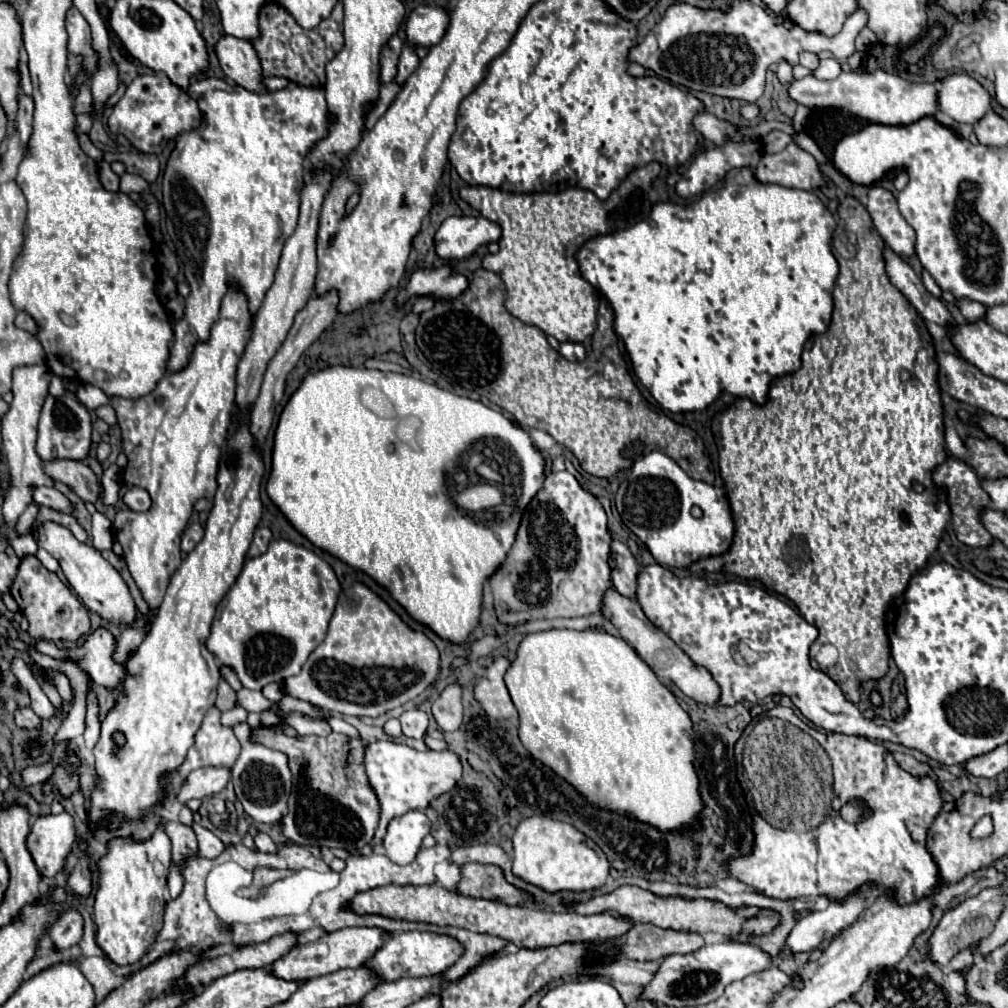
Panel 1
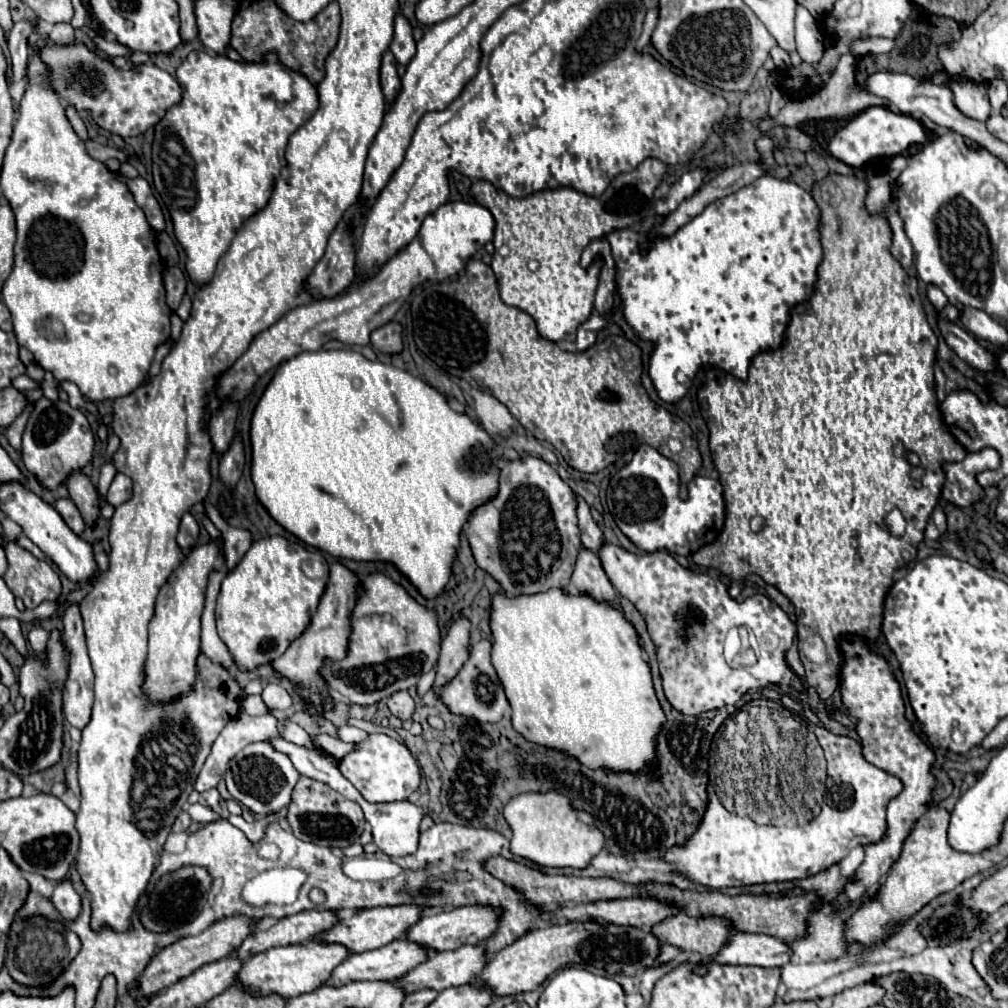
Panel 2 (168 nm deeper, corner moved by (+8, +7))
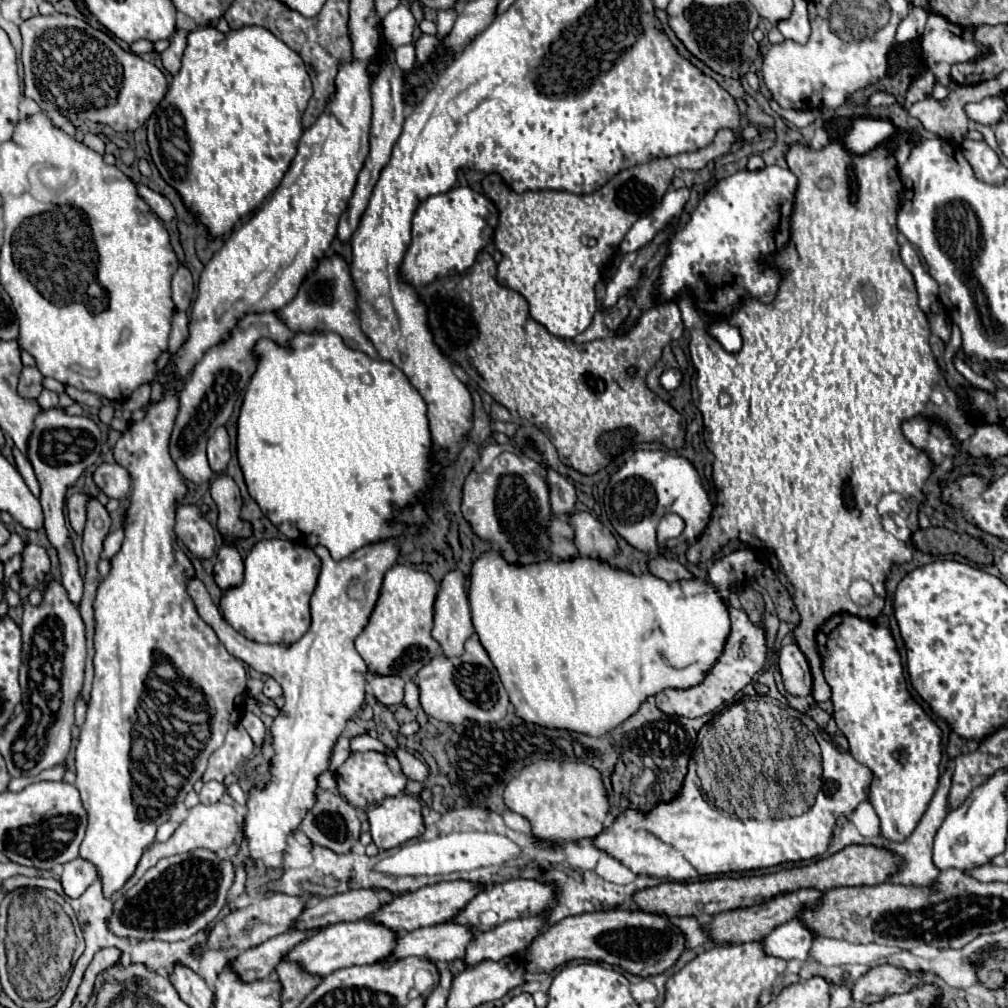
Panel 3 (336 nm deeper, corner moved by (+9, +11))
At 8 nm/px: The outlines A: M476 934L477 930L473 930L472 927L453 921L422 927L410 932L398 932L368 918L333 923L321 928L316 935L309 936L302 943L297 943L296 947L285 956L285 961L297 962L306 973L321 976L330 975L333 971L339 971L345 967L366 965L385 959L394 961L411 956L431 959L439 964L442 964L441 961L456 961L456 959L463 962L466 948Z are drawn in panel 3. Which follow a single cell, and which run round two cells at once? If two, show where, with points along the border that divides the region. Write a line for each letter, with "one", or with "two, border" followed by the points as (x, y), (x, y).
A: two, border (401, 932), (397, 936), (395, 947), (385, 958)

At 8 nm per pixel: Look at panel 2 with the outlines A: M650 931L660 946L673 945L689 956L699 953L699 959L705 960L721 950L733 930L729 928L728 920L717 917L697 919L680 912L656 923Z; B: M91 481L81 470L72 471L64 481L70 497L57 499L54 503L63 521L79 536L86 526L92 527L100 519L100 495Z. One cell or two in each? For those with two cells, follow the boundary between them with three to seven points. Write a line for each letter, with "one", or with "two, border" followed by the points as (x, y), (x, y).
A: one
B: two, border (70, 497), (78, 511), (86, 525)

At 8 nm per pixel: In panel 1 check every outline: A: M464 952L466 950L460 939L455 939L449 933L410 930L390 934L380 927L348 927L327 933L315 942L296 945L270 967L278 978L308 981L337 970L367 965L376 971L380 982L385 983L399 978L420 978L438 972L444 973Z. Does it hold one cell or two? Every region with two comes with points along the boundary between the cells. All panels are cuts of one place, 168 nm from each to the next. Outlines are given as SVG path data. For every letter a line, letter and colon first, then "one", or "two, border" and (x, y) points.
A: two, border (390, 934), (379, 950), (365, 964)

